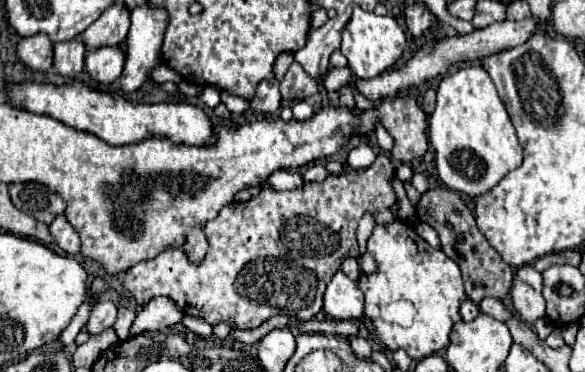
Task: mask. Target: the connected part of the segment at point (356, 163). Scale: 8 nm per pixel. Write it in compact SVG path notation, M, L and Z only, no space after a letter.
M359 144L357 148L353 148L353 150L349 152L349 156L347 156L347 166L353 168L353 170L365 170L365 168L369 168L369 166L373 164L375 158L377 158L375 152L373 152L367 144Z

